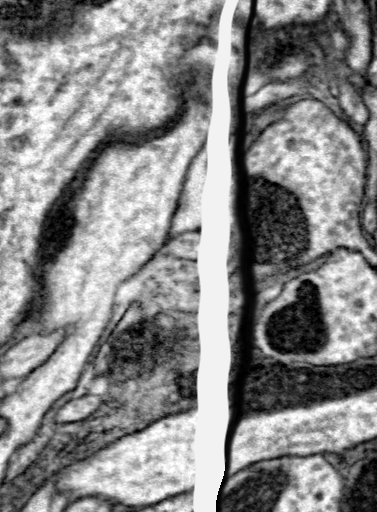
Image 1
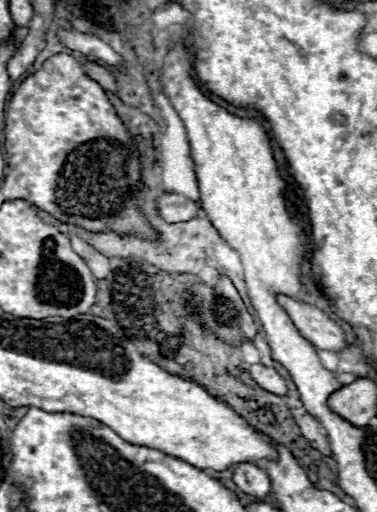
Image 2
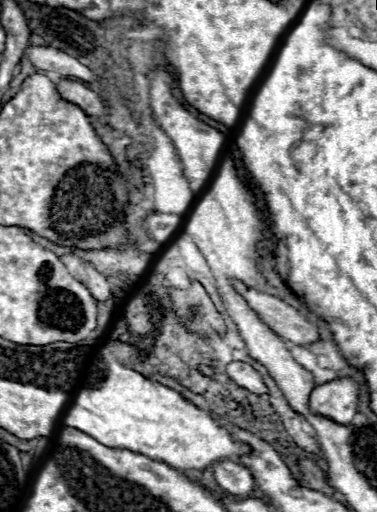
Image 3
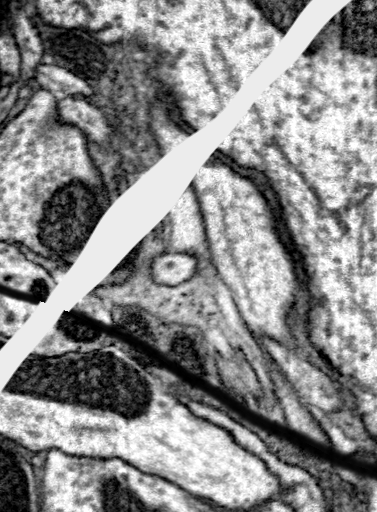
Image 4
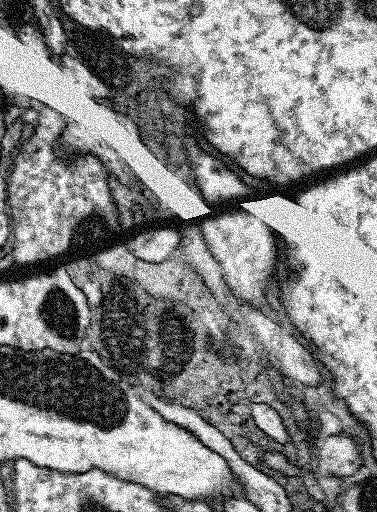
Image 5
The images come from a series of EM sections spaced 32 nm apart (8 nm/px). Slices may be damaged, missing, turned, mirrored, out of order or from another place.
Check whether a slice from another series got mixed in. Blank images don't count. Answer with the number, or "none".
none

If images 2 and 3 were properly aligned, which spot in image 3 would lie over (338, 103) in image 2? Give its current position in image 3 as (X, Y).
(296, 97)

